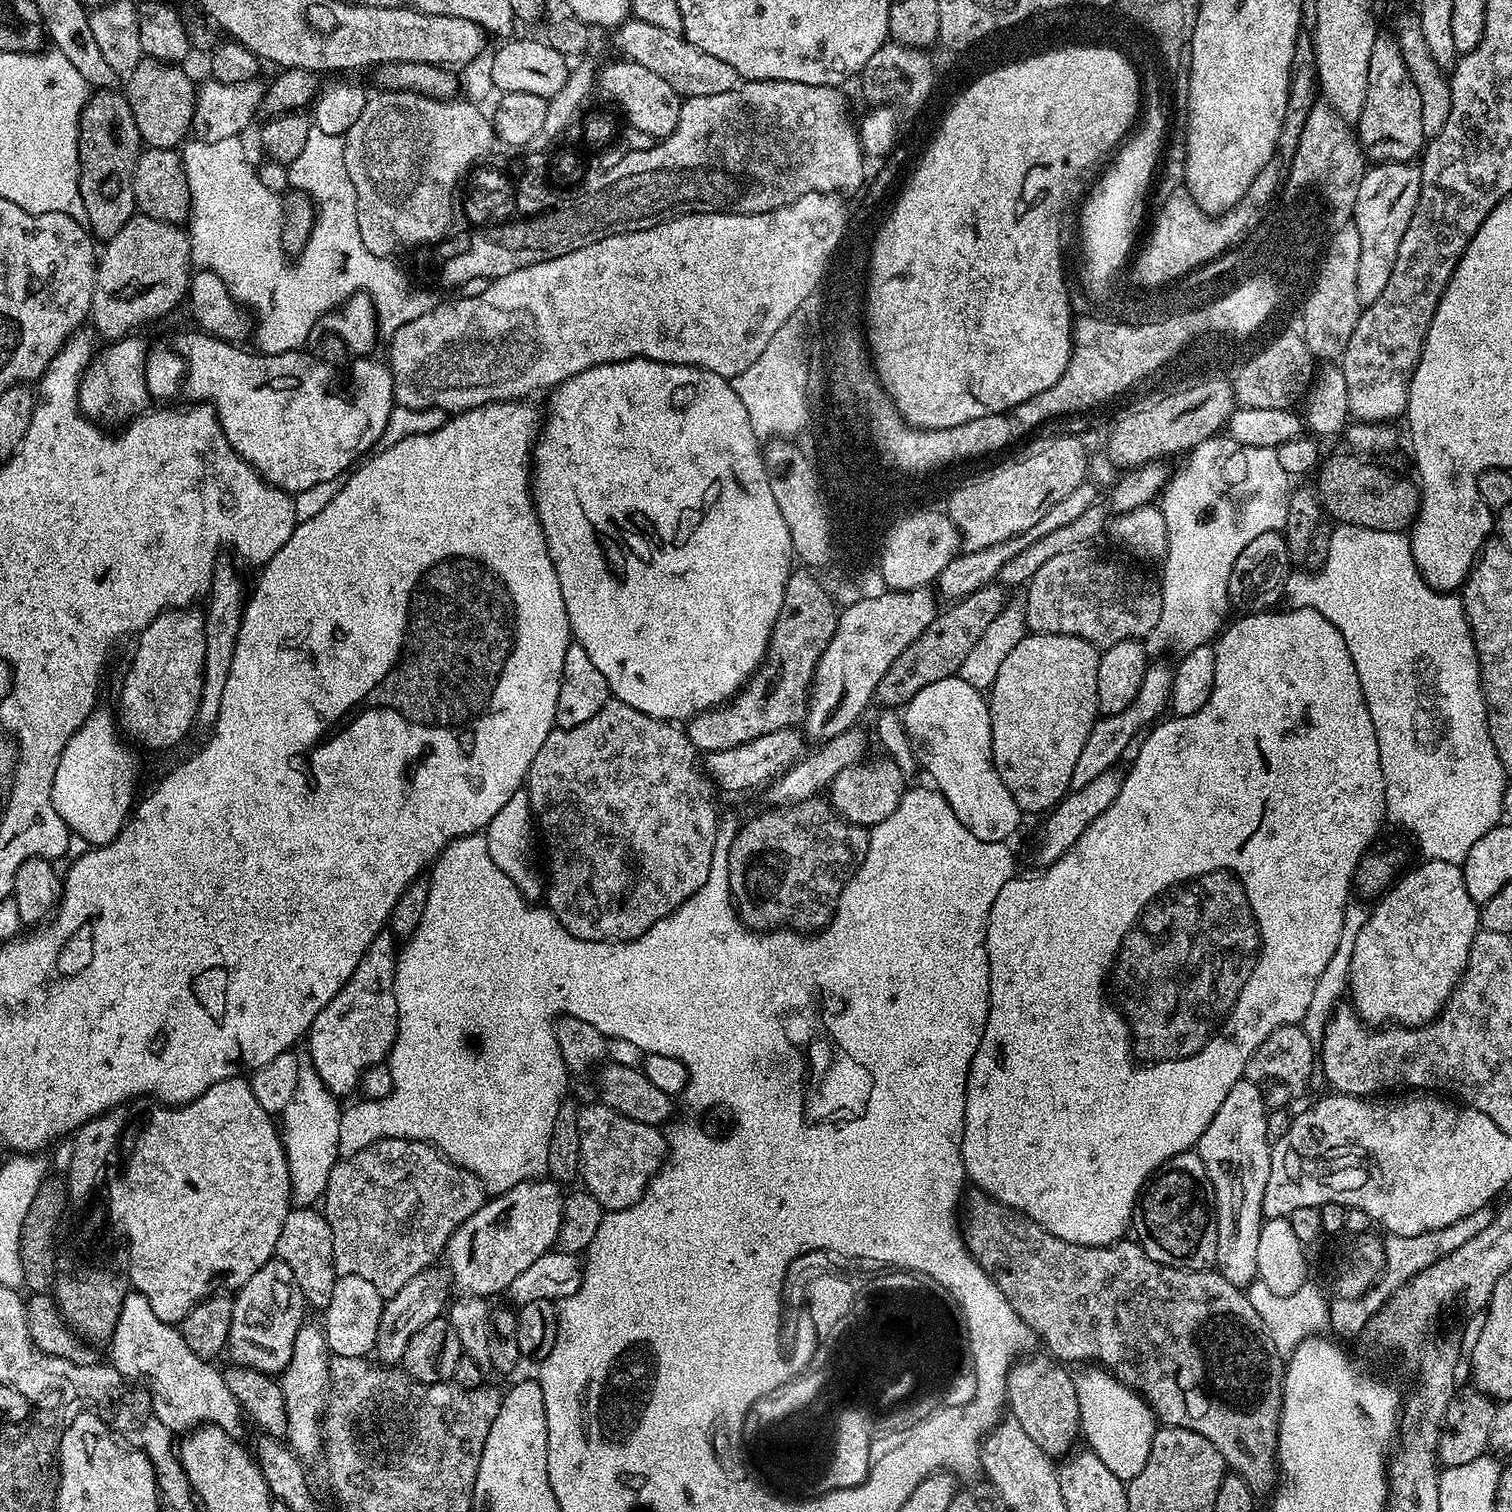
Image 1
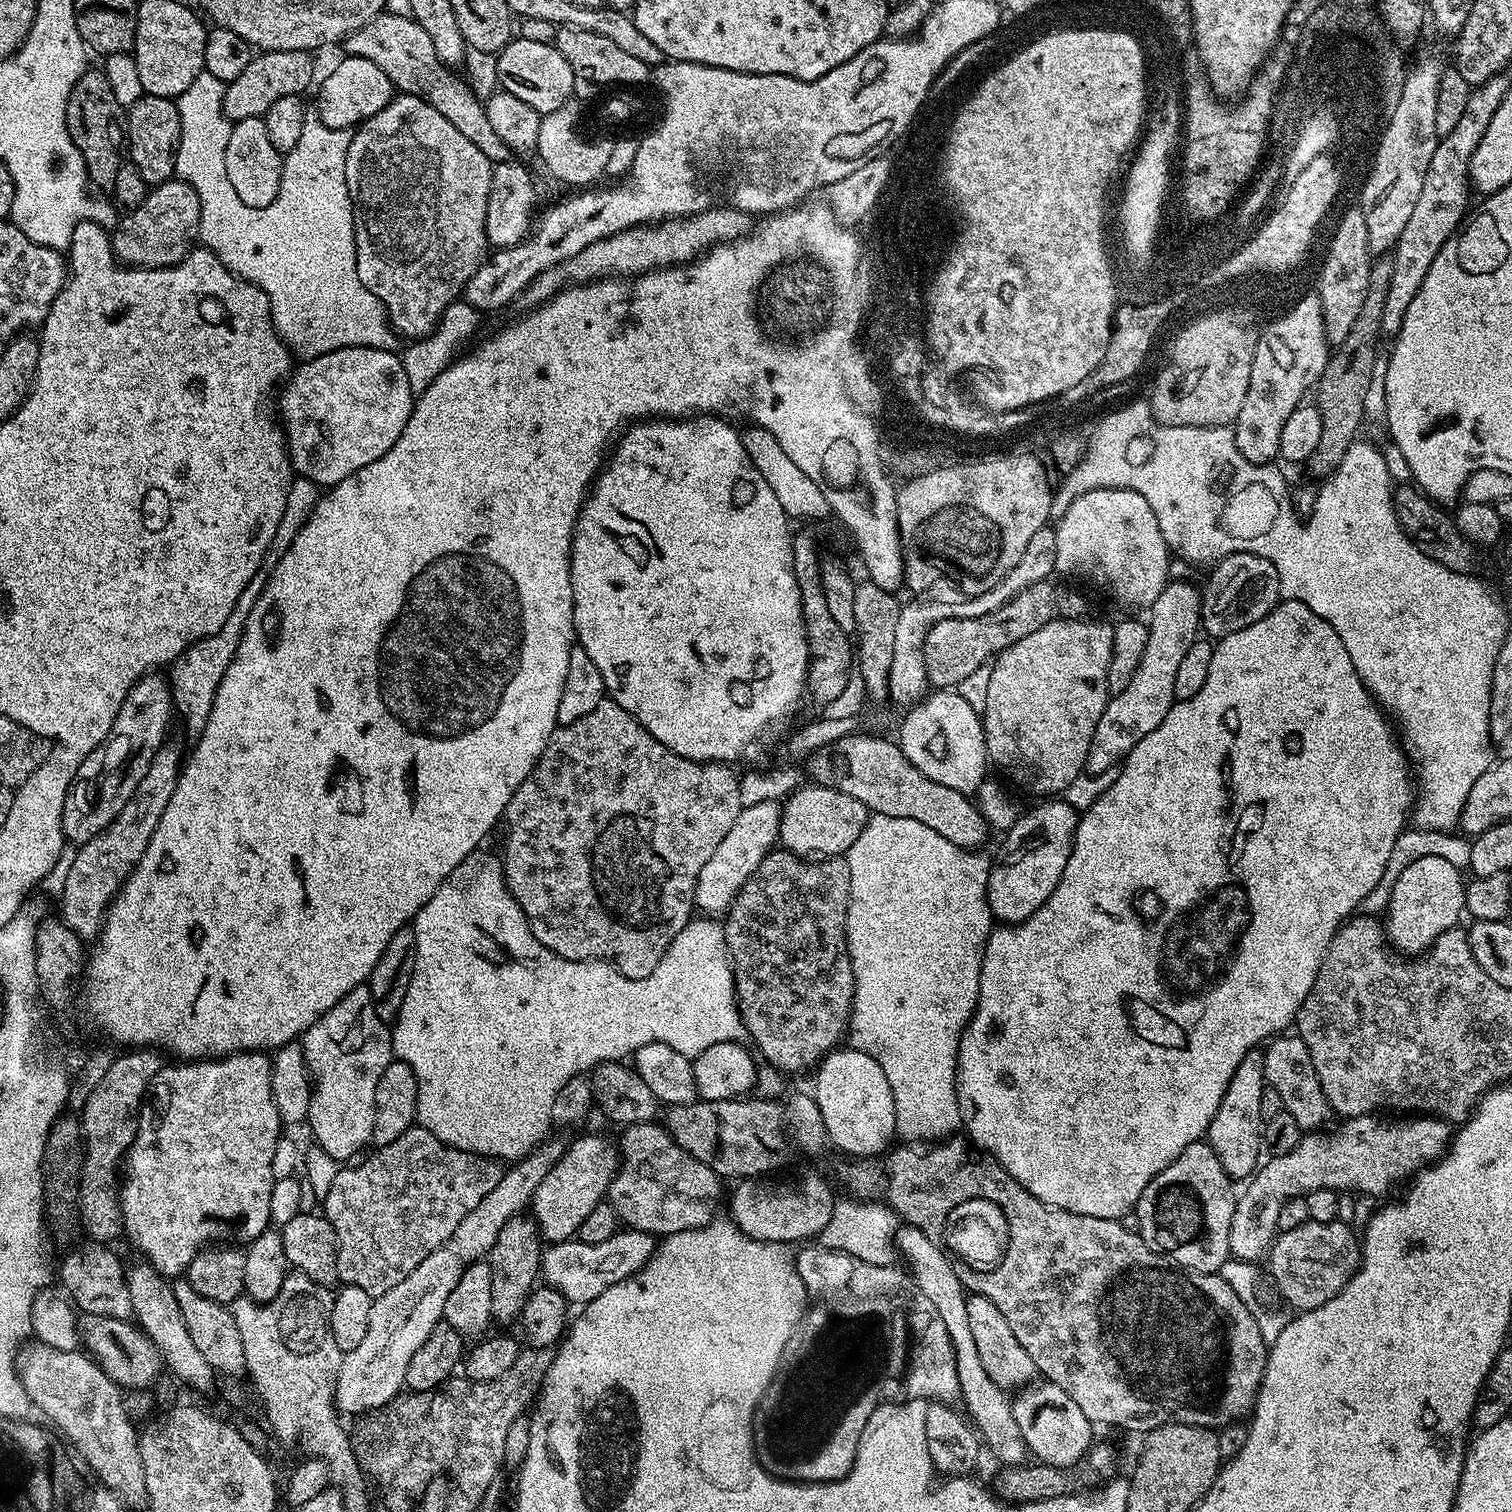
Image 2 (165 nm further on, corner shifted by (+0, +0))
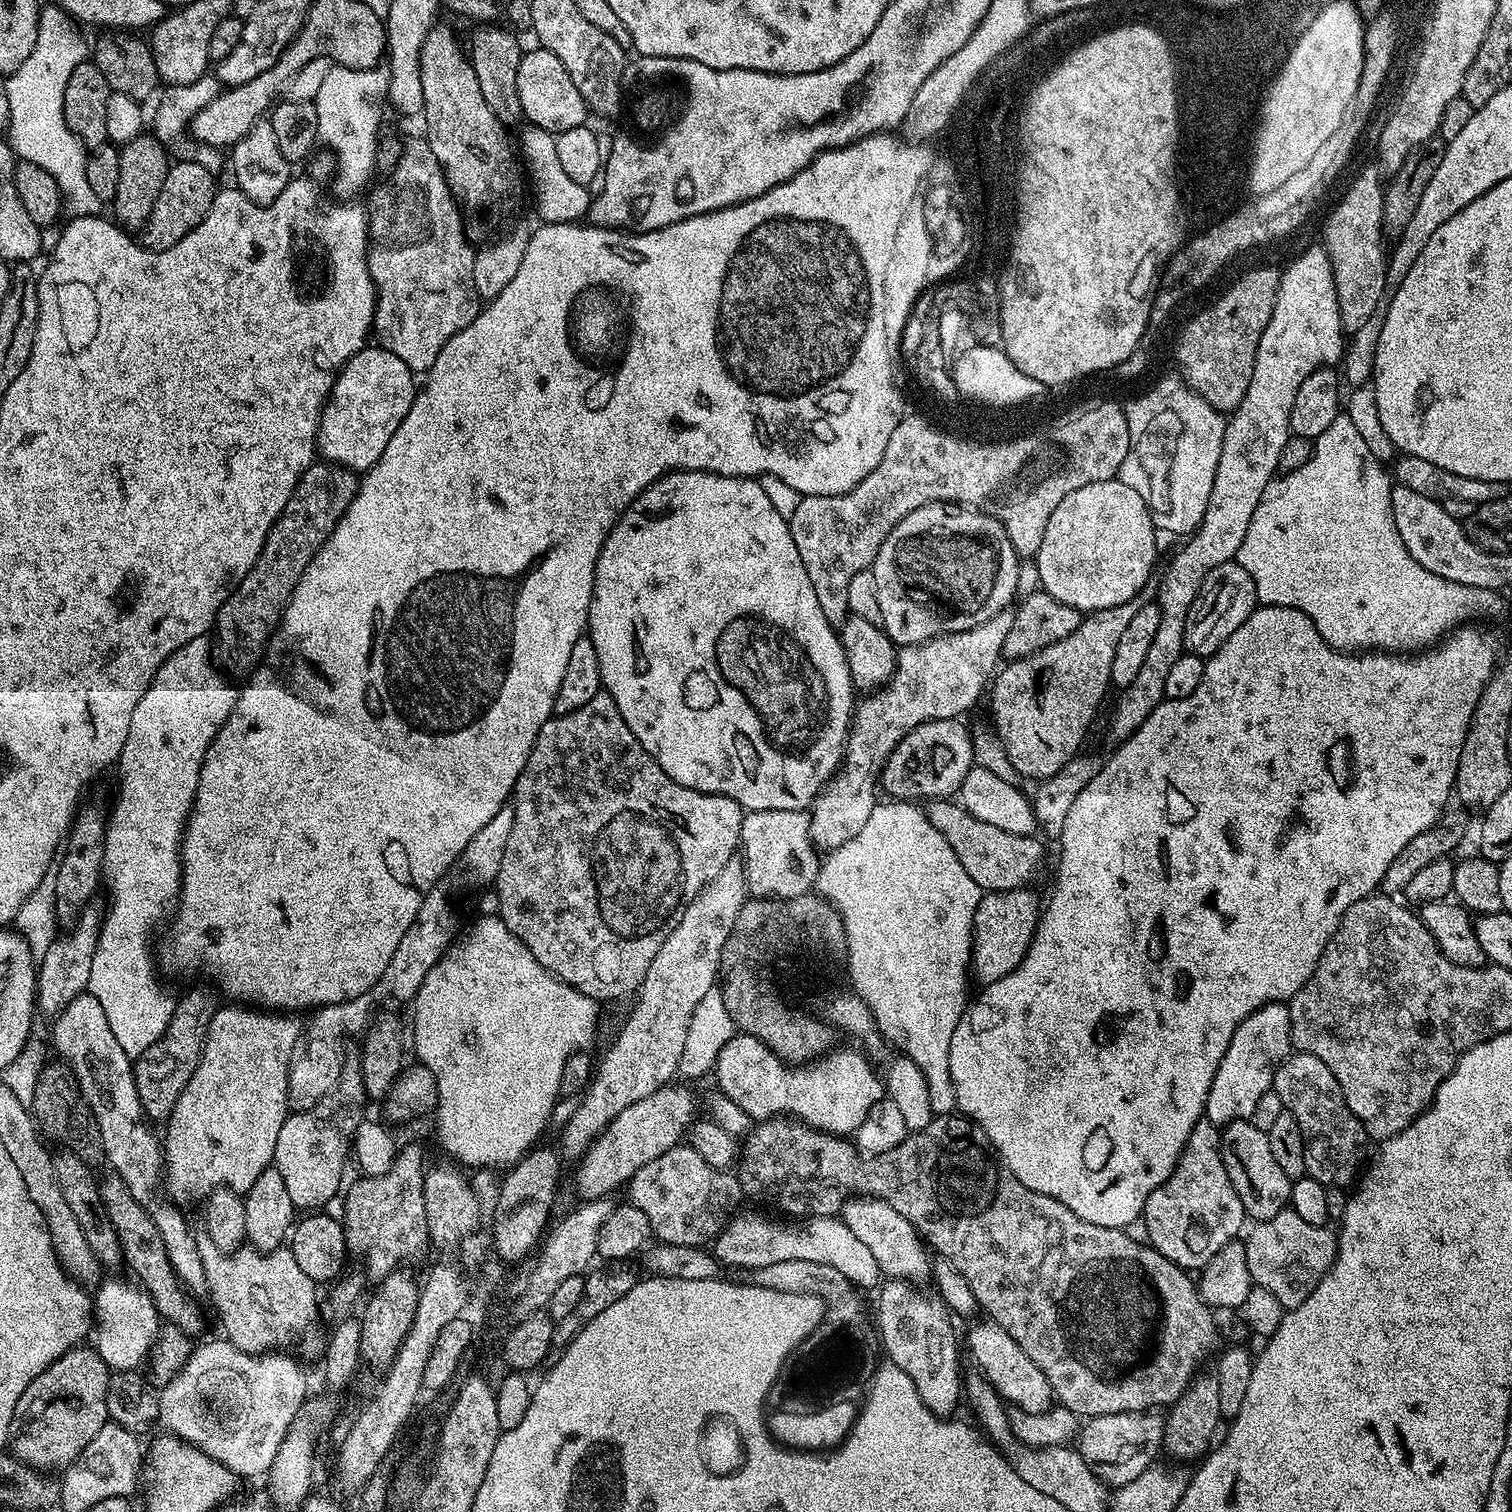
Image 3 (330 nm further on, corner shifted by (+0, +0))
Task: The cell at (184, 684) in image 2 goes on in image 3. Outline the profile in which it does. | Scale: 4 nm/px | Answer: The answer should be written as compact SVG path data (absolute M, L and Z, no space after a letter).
M208 636L194 638L190 642L186 642L186 646L174 650L174 654L170 654L166 658L166 662L162 662L158 674L154 674L154 678L150 682L146 694L142 694L142 698L138 698L138 706L134 706L134 710L130 714L130 730L126 734L126 742L120 751L120 759L118 761L118 769L120 768L120 797L117 798L116 805L112 808L112 816L110 812L110 817L107 819L104 831L102 880L106 888L108 884L108 892L112 895L112 901L108 904L108 913L105 911L102 916L98 946L94 950L94 962L90 962L90 978L88 979L87 991L94 998L98 998L98 1003L101 1004L102 1011L106 1014L107 1022L110 1025L110 1030L114 1033L114 1038L121 1043L122 1050L126 1051L126 1054L133 1060L143 1054L150 1045L153 1045L162 1036L176 1009L177 997L175 995L171 996L160 985L160 980L156 977L156 964L152 961L152 931L159 926L160 919L168 911L168 915L173 911L174 905L177 903L180 895L180 869L182 867L180 850L184 838L184 826L188 823L188 816L192 812L192 800L198 790L198 778L204 765L206 750L210 750L210 746L214 742L218 730L222 730L226 718L230 718L230 710L234 706L238 695L237 689L235 687L232 689L224 679L226 679L225 673L214 663L214 648Z

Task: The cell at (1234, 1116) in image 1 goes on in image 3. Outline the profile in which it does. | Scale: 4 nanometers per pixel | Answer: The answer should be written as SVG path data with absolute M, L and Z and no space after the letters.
M1287 1003L1267 1004L1250 1014L1234 1030L1230 1046L1210 1082L1208 1097L1204 1103L1204 1116L1210 1123L1223 1126L1231 1120L1246 1120L1254 1114L1258 1098L1273 1091L1276 1071L1292 1055L1292 1027Z

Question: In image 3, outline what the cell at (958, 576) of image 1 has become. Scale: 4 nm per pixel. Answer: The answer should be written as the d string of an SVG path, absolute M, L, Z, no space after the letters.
M1011 607L1003 608L997 616L990 618L982 622L981 624L973 624L970 630L965 632L944 632L943 634L923 643L923 644L908 644L907 646L901 647L896 653L896 669L894 674L889 678L887 684L883 688L865 695L864 700L855 705L852 718L850 721L850 727L848 730L848 738L844 746L844 759L839 768L836 769L835 776L825 784L824 789L820 792L820 795L812 801L812 807L810 809L810 834L812 835L812 843L816 845L817 849L820 850L831 850L838 848L850 842L850 838L854 838L854 834L858 834L858 830L862 830L862 826L870 818L870 810L874 810L874 806L878 803L878 796L876 796L876 788L878 792L878 785L882 780L882 773L885 764L888 763L892 758L892 751L898 747L902 742L902 738L906 738L909 732L912 732L918 726L922 726L926 722L931 720L955 720L963 717L963 712L968 712L976 704L976 699L980 695L985 695L986 689L989 687L990 681L993 679L994 673L997 671L998 665L1002 660L1002 653L1004 650L1004 639L1006 634L1010 634L1010 626L1012 625L1012 618L1014 612Z

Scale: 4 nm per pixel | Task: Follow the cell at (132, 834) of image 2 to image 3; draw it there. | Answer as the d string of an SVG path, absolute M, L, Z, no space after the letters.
M85 910L80 919L63 934L57 935L56 940L46 950L46 954L39 957L36 973L36 1002L39 1011L45 1012L48 1018L60 1015L74 998L78 998L87 989L90 978L90 962L94 962L94 950L98 946L101 913Z

